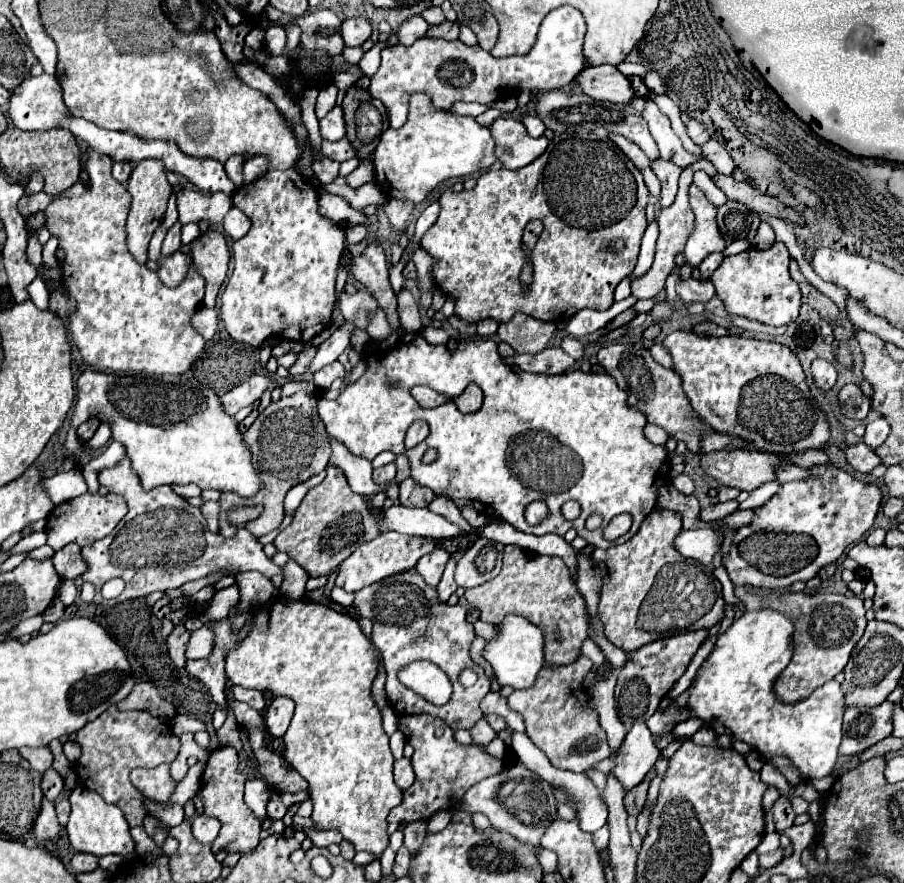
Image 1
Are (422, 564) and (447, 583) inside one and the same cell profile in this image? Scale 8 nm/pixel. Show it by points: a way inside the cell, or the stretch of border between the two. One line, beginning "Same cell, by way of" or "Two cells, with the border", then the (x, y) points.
Two cells, with the border (437, 588), (437, 585), (439, 584), (441, 577), (443, 576), (443, 571), (445, 570), (445, 565), (448, 563), (450, 555)

